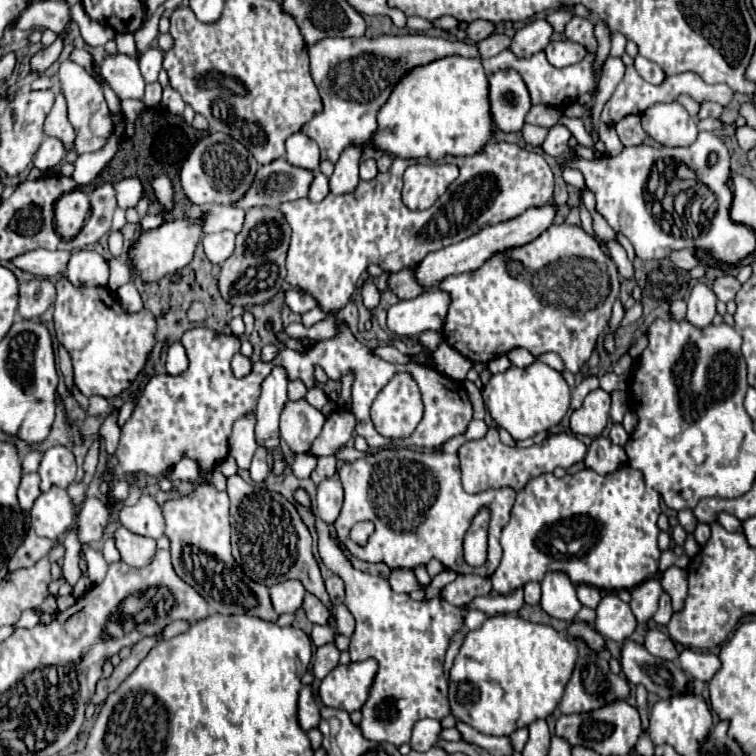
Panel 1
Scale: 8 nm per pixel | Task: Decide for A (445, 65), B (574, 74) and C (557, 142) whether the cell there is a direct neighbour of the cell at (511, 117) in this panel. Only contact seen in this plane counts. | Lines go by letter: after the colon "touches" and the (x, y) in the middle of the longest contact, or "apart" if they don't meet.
A: touches (488, 103)
B: touches (521, 79)
C: apart

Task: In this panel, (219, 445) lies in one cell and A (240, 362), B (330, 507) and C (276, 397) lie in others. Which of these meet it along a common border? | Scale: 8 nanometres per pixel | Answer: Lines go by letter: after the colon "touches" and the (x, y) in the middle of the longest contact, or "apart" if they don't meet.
A: touches (231, 368)
B: apart
C: touches (259, 393)

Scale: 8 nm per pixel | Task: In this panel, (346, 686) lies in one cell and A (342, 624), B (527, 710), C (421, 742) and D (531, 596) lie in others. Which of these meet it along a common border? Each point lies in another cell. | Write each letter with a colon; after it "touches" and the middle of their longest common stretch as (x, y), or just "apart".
A: apart
B: apart
C: apart
D: apart

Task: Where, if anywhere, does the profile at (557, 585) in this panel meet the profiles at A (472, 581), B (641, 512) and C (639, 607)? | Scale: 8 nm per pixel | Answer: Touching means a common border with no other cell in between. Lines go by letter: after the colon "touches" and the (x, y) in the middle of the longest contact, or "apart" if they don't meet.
A: apart
B: touches (559, 571)
C: apart

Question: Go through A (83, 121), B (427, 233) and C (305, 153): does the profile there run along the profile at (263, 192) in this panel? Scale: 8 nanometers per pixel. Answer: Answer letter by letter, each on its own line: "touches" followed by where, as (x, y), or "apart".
A: apart
B: touches (291, 201)
C: touches (297, 165)

